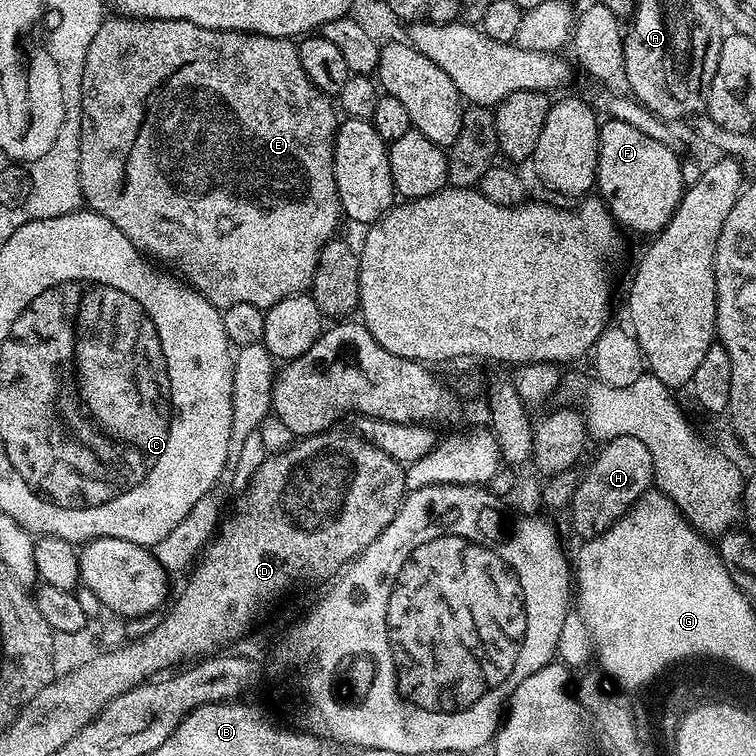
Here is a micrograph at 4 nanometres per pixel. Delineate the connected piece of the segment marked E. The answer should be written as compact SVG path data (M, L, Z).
M117 15L115 18L105 19L98 34L94 34L94 42L90 42L90 50L86 50L86 62L82 70L82 122L80 123L80 161L78 162L80 195L83 203L91 211L102 214L102 218L114 222L114 226L118 226L118 230L122 230L122 234L126 234L126 238L130 238L132 245L139 252L143 252L145 257L151 258L161 265L169 264L169 266L164 266L183 277L191 287L201 292L214 307L221 310L234 306L234 302L250 302L250 306L258 306L267 310L278 302L282 302L282 298L307 293L312 286L320 251L326 247L329 240L337 235L342 224L338 188L334 182L332 154L332 146L336 141L338 112L329 96L322 90L318 90L318 86L314 86L314 82L310 82L310 78L306 78L306 70L302 70L302 60L298 58L296 45L295 39L286 36L263 36L253 32L223 32L222 30L210 30L206 26L198 26L194 22L186 22L185 20L141 20L135 16Z

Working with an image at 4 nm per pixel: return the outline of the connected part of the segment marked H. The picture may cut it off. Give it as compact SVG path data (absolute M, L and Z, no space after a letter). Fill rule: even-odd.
M615 436L612 440L603 441L601 448L604 449L597 454L596 461L588 468L588 473L583 473L570 503L572 528L580 535L580 538L602 535L610 526L614 526L614 522L618 522L618 518L626 515L649 492L654 484L650 450L646 450L645 444L638 442L638 438L633 436Z

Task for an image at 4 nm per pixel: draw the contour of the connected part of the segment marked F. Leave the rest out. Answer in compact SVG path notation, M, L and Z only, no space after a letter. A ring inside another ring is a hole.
M608 118L600 124L595 191L621 229L629 228L630 231L637 232L640 236L652 238L670 222L670 218L676 212L676 207L680 204L680 199L684 197L686 187L684 164L676 157L674 149L672 144L655 141L654 138L642 134L627 122Z

